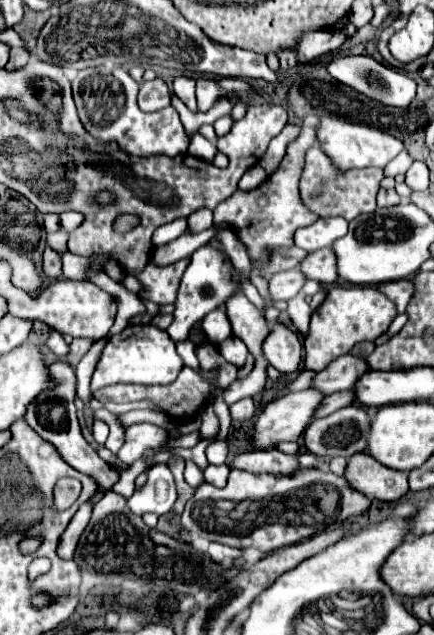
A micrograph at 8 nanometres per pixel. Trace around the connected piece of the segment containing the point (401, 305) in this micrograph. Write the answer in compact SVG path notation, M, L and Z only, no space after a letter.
M399 279L399 281L393 281L393 283L381 283L381 285L379 285L379 291L381 291L385 297L389 297L389 299L395 303L395 307L397 307L397 317L393 319L393 323L391 323L389 329L385 331L385 339L389 339L389 337L393 337L393 335L403 327L403 323L405 323L405 307L407 307L409 299L413 297L413 285L411 285L411 281L407 281L407 279Z

